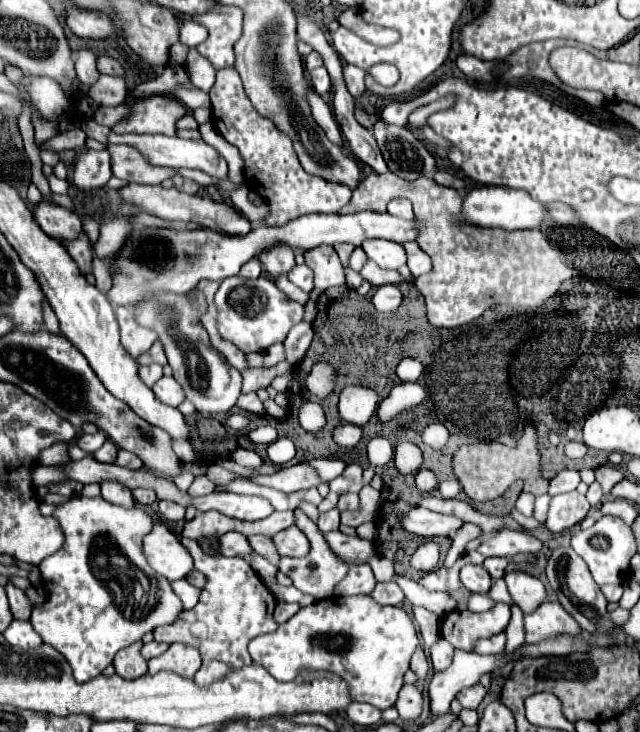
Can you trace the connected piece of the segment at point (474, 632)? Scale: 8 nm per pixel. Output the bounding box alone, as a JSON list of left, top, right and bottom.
[440,603,510,653]

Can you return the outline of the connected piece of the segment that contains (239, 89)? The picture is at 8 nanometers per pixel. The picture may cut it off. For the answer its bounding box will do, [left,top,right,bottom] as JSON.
[210,67,352,227]

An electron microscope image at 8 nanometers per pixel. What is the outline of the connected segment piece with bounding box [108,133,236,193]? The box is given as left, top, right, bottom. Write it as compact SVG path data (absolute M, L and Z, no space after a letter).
M110 133L110 143L126 143L126 145L132 145L136 149L140 149L148 161L152 161L154 165L164 165L164 167L190 167L190 169L200 169L216 179L220 179L220 187L224 193L230 193L232 189L236 189L236 185L232 185L230 181L226 181L226 173L228 173L228 165L224 161L224 157L218 155L218 151L204 143L202 139L180 139L180 137L168 137L168 135L116 135L116 133Z

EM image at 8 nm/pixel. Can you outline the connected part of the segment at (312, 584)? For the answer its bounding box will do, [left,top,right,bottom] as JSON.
[280,509,356,599]

